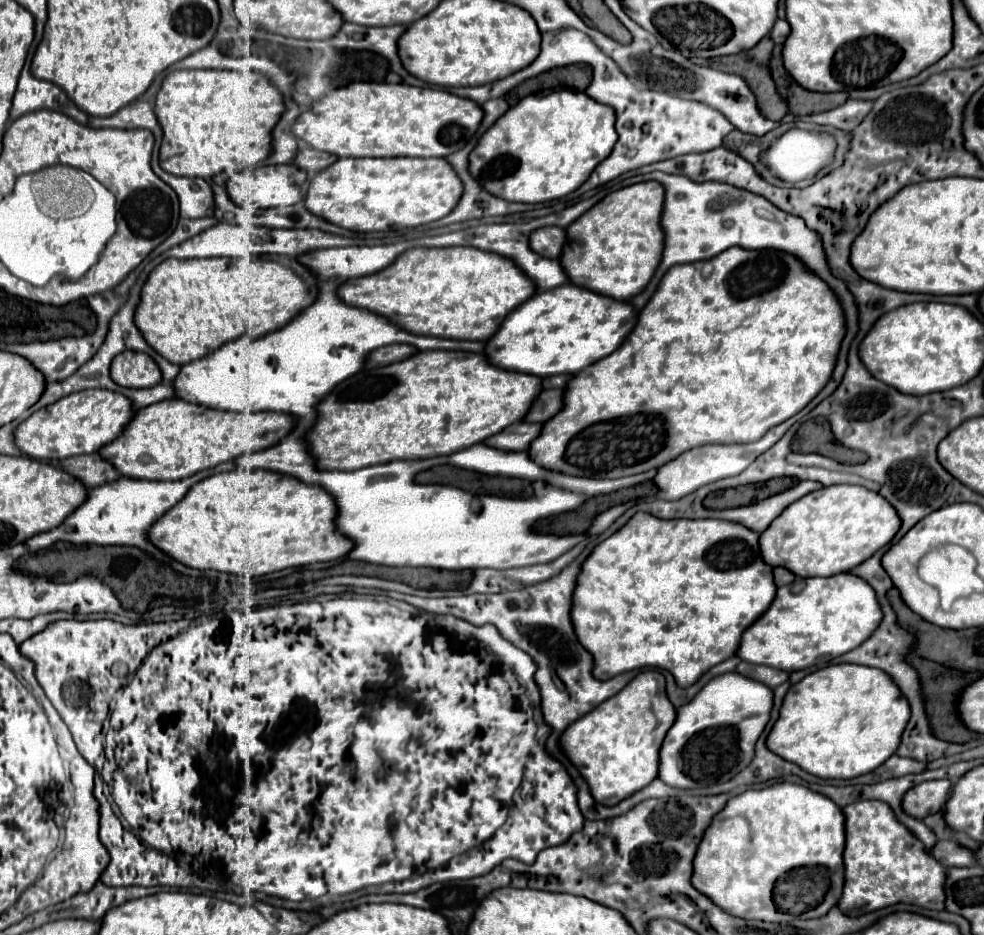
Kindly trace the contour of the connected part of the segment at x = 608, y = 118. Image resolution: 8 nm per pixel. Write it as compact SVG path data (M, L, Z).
M557 90L551 94L531 94L519 104L509 108L477 142L469 154L469 174L493 196L509 202L547 202L577 190L593 172L593 168L605 160L617 142L615 110L599 104L591 96L579 90Z

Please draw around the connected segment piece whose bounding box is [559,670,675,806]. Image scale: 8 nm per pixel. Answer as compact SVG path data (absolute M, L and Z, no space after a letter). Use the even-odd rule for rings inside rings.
M647 670L581 720L569 724L559 738L559 746L589 784L591 796L599 804L613 806L657 778L659 748L673 720L675 706L667 700L665 678Z

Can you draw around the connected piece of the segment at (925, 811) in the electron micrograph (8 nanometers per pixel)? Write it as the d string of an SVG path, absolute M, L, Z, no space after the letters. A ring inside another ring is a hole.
M949 780L921 782L919 786L913 786L909 792L905 792L901 806L909 816L921 820L943 808L943 804L949 796L949 790L951 790Z

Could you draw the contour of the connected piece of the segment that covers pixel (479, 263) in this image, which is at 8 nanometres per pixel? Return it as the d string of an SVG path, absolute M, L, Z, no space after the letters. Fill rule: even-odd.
M468 246L417 247L399 254L391 266L377 274L343 282L337 294L347 306L385 316L405 332L485 342L511 310L535 294L535 288L503 256Z

